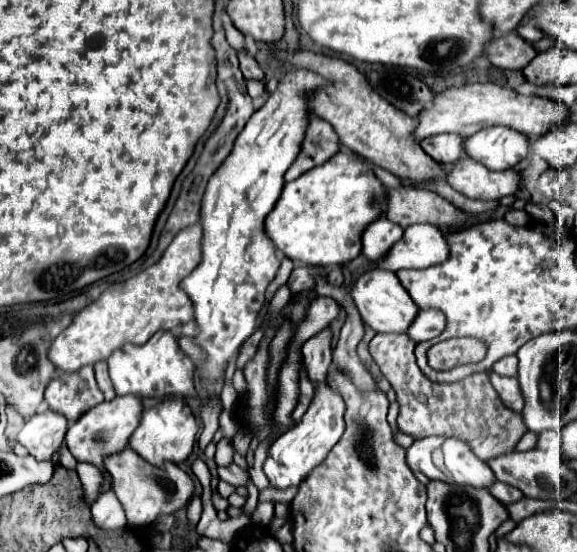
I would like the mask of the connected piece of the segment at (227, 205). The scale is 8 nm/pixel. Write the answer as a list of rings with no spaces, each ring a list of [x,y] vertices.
[[[293,68],[279,78],[275,92],[253,112],[243,132],[235,138],[231,154],[209,178],[201,204],[203,258],[201,264],[181,282],[193,300],[199,334],[195,342],[209,354],[203,362],[203,376],[217,384],[225,364],[237,358],[241,344],[253,334],[257,316],[265,302],[265,288],[275,278],[279,258],[271,238],[265,234],[265,218],[273,210],[281,190],[283,174],[299,154],[311,110],[305,96],[327,84],[307,68]]]

